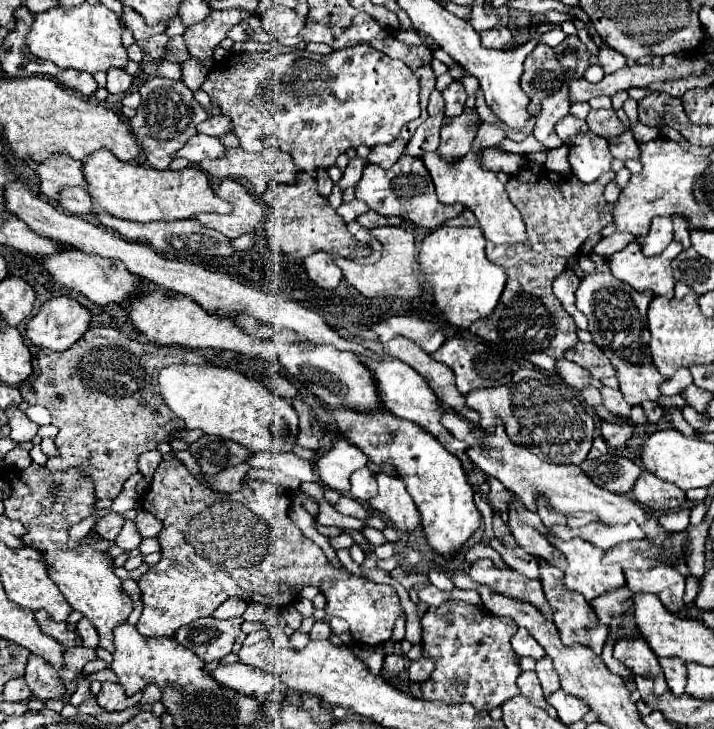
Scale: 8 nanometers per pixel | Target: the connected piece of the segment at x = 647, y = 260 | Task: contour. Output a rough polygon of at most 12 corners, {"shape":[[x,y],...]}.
{"shape":[[637,241],[609,259],[611,273],[635,291],[673,297],[673,241],[645,257]]}

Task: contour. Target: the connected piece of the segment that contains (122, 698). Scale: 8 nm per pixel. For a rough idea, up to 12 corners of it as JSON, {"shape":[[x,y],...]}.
{"shape":[[119,683],[101,685],[97,703],[107,711],[137,705],[143,691],[127,697]]}

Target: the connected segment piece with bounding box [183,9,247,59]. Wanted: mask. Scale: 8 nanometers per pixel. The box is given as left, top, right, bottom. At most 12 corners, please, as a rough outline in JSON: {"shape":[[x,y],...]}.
{"shape":[[213,11],[185,31],[195,59],[207,59],[247,11]]}

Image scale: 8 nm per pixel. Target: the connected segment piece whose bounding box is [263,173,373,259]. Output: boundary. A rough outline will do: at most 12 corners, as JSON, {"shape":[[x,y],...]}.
{"shape":[[315,179],[263,193],[275,253],[367,257]]}

